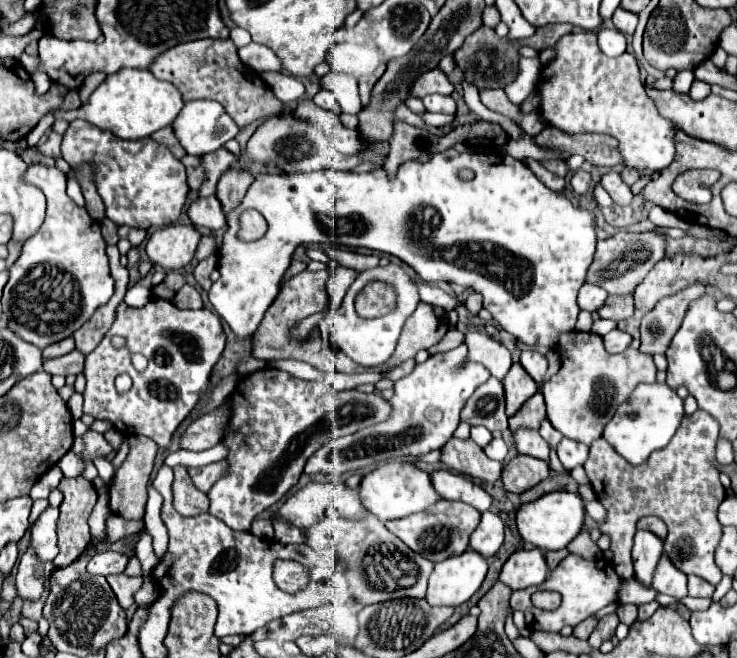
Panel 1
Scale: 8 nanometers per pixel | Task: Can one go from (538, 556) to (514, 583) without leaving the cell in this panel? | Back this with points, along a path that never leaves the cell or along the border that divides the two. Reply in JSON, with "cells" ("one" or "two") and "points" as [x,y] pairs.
{"cells":"one","points":[[526,569]]}

